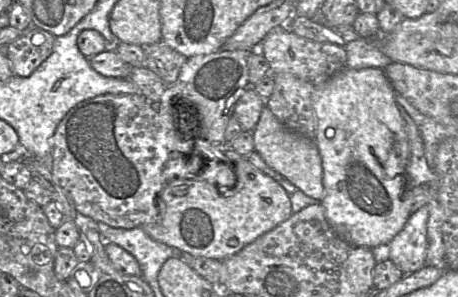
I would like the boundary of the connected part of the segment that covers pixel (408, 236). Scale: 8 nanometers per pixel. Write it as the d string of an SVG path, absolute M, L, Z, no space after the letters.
M424 205L411 214L404 228L389 243L389 259L405 275L426 266L428 218L429 207Z

